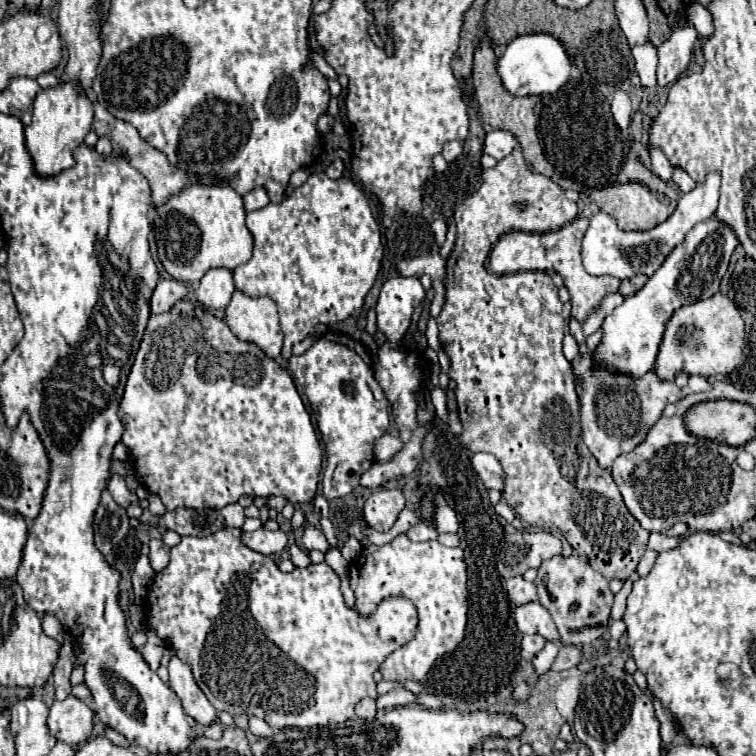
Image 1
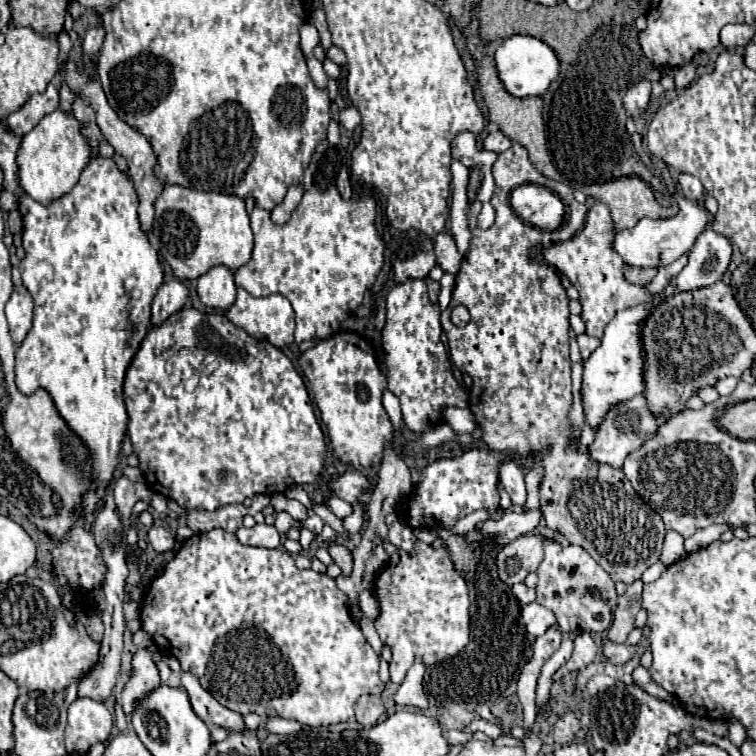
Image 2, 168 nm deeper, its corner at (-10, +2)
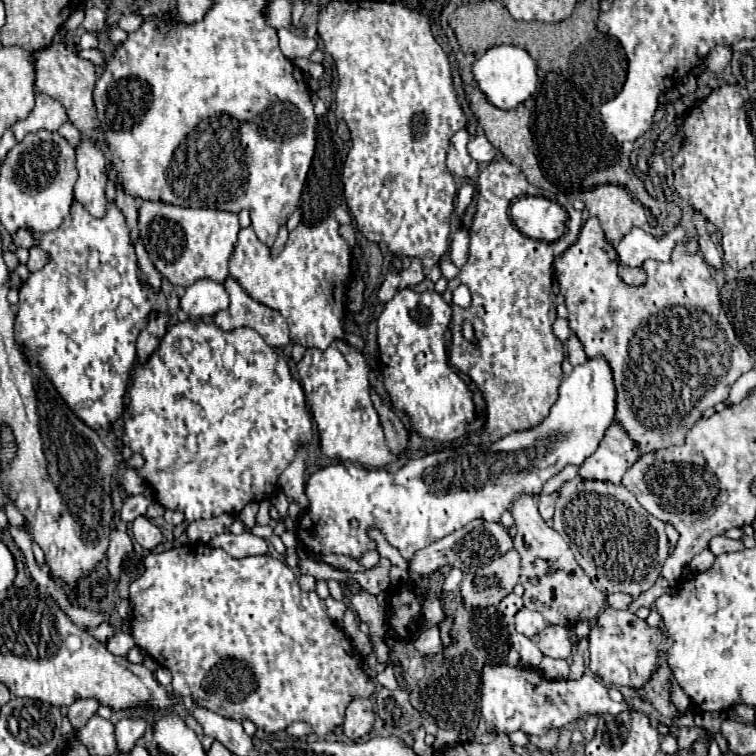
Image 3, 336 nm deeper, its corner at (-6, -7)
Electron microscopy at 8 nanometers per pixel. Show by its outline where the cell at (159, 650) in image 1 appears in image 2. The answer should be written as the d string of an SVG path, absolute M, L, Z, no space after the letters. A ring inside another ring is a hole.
M148 648L138 650L134 654L132 666L134 666L134 674L126 682L126 686L122 690L122 698L120 698L122 710L126 716L130 716L138 708L138 702L142 702L142 698L146 698L146 694L150 694L150 690L160 686L160 674L158 674L156 664L152 662Z

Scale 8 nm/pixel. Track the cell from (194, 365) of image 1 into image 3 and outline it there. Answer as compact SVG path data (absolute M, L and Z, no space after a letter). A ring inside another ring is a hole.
M184 321L168 327L164 339L160 341L158 349L150 355L150 359L132 371L132 387L130 387L132 403L128 405L128 421L124 425L124 435L122 443L130 447L134 453L140 453L144 457L144 465L138 469L138 475L148 483L148 487L154 491L156 501L172 511L182 511L186 515L186 521L196 521L196 519L212 519L222 513L228 515L238 515L246 503L250 501L264 501L274 497L278 477L280 473L294 461L298 447L308 447L312 441L312 421L306 413L306 399L300 383L290 375L288 363L284 357L274 353L272 347L264 343L264 339L250 329L238 329L238 331L222 331L214 323L204 323L204 321Z

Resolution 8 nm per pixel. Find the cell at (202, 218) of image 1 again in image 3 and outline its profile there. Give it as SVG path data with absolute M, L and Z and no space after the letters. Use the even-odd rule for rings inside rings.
M142 201L138 209L142 243L156 269L172 283L190 287L198 279L224 283L238 241L238 215L220 209L190 209L162 201Z

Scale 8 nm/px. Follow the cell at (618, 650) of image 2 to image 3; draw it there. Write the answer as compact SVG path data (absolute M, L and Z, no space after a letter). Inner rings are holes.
M606 607L602 615L598 615L598 623L592 627L588 635L590 643L590 669L612 685L626 687L642 687L652 671L656 669L656 645L664 639L664 633L656 627L648 627L646 621L638 619L630 611L618 611Z

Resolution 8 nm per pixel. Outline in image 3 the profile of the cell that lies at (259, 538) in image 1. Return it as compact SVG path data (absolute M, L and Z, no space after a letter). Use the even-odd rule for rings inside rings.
M222 533L210 541L210 545L216 545L224 549L228 555L240 559L248 555L264 555L268 551L268 543L252 533L242 533L242 535L232 535L232 533Z

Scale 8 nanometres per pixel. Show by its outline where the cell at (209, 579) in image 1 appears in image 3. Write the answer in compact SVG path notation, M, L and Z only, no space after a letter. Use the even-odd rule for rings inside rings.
M194 543L184 547L174 547L164 553L150 553L144 561L146 571L130 585L130 603L132 603L132 637L134 643L146 651L158 665L168 667L172 673L172 687L176 695L194 699L200 707L206 707L222 717L244 721L250 719L258 729L264 729L266 733L284 731L294 721L304 721L312 727L312 731L320 737L328 735L336 727L344 723L344 711L354 699L368 699L374 693L374 679L370 679L364 671L362 659L358 651L348 641L346 633L332 623L332 619L326 613L326 601L316 595L316 591L302 591L298 585L296 573L282 561L270 557L270 555L258 555L258 557L244 557L234 559L224 549L212 547L206 543Z

